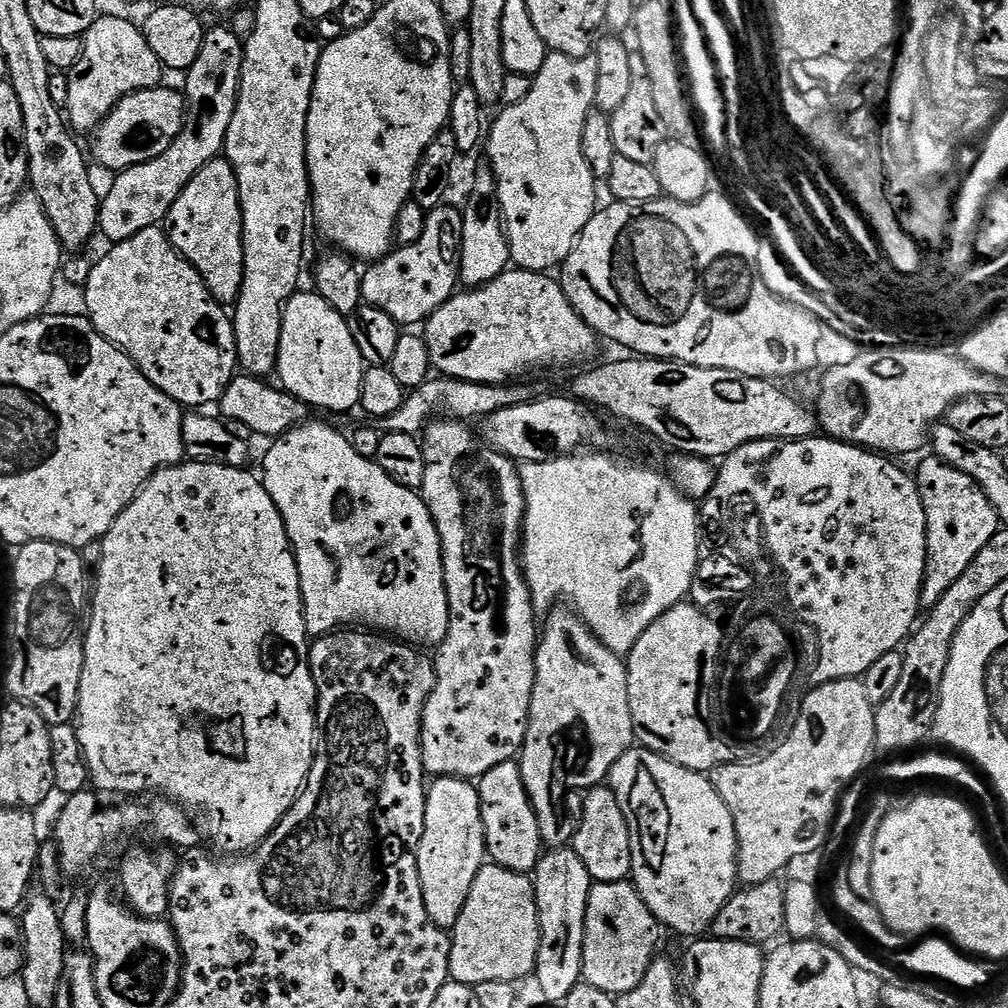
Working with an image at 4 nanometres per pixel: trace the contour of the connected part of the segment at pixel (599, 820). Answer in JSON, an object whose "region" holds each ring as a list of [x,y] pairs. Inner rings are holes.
{"region":[[[608,786],[589,788],[583,796],[584,801],[580,804],[580,828],[578,824],[571,847],[575,848],[578,858],[582,858],[582,866],[586,866],[595,883],[627,881],[632,875],[632,847],[626,814],[622,814],[618,798]]]}

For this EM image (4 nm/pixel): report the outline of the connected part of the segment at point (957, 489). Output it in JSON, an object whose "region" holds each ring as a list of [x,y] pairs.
{"region":[[[935,458],[924,460],[914,472],[916,488],[920,491],[926,514],[926,570],[920,591],[920,603],[931,610],[938,598],[954,584],[955,579],[970,566],[978,550],[994,538],[1002,525],[994,506],[982,494],[980,487],[962,470]]]}

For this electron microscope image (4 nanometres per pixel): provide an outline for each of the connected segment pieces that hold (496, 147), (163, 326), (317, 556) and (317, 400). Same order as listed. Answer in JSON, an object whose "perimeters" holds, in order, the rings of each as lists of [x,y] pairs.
{"perimeters":[[[[552,52],[546,58],[542,70],[532,77],[530,94],[526,94],[522,102],[507,105],[503,109],[504,113],[493,124],[491,121],[487,129],[487,163],[496,179],[496,197],[500,199],[500,213],[504,216],[504,230],[508,233],[512,264],[517,269],[542,273],[552,270],[548,268],[559,269],[572,253],[576,239],[592,215],[598,211],[598,181],[582,154],[582,126],[595,102],[595,59],[575,60],[560,52]]],[[[163,227],[147,228],[109,248],[112,249],[100,261],[93,263],[90,278],[83,287],[88,307],[86,316],[97,334],[121,348],[144,377],[175,404],[188,410],[204,410],[207,404],[215,405],[238,372],[231,315],[212,299],[196,267],[173,248]]],[[[301,422],[289,432],[277,435],[271,441],[268,453],[264,456],[264,472],[262,483],[264,489],[274,498],[274,506],[278,506],[278,514],[282,514],[282,522],[286,526],[286,534],[292,543],[292,552],[296,556],[298,578],[304,603],[304,621],[309,637],[319,638],[329,635],[345,626],[359,626],[364,630],[375,630],[380,634],[391,634],[395,639],[409,646],[424,646],[432,644],[439,646],[446,638],[448,629],[448,599],[446,598],[446,582],[444,581],[444,563],[438,532],[432,521],[432,515],[419,491],[402,486],[382,470],[375,460],[362,458],[358,450],[354,450],[351,439],[344,436],[336,428],[328,424],[312,424]]],[[[315,290],[304,291],[297,291],[284,306],[275,370],[275,375],[280,376],[279,387],[308,405],[309,409],[325,408],[328,412],[348,412],[359,405],[362,394],[362,378],[366,371],[362,350],[358,350],[354,337],[350,335],[348,317],[338,314],[338,310],[334,310],[334,306],[330,306],[330,302],[326,302],[326,298],[322,298]]]]}

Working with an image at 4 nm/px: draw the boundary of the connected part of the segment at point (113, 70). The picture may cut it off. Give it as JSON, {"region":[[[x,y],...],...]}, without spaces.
{"region":[[[100,16],[90,26],[90,30],[84,33],[82,39],[84,42],[82,58],[78,58],[76,65],[69,68],[66,73],[68,77],[66,120],[71,131],[76,134],[80,134],[80,132],[88,134],[95,130],[112,113],[112,107],[123,96],[129,96],[131,92],[141,92],[147,88],[157,87],[161,83],[160,72],[162,73],[158,54],[154,54],[154,50],[150,50],[143,31],[132,25],[130,20]]]}

